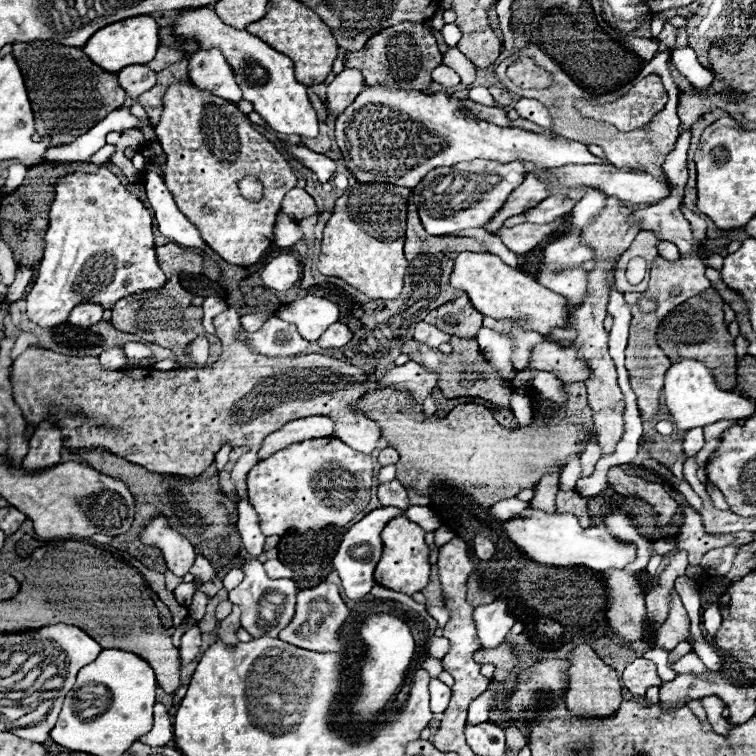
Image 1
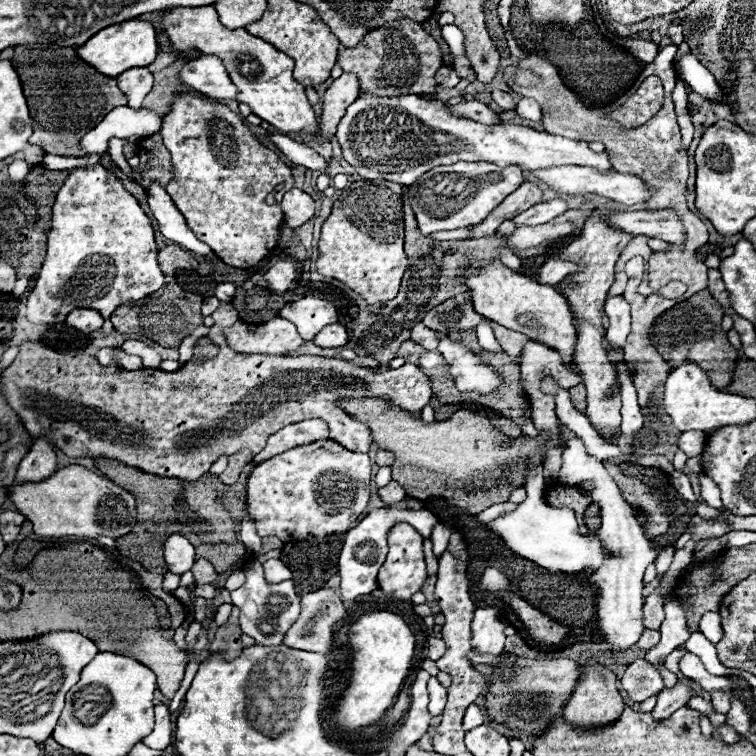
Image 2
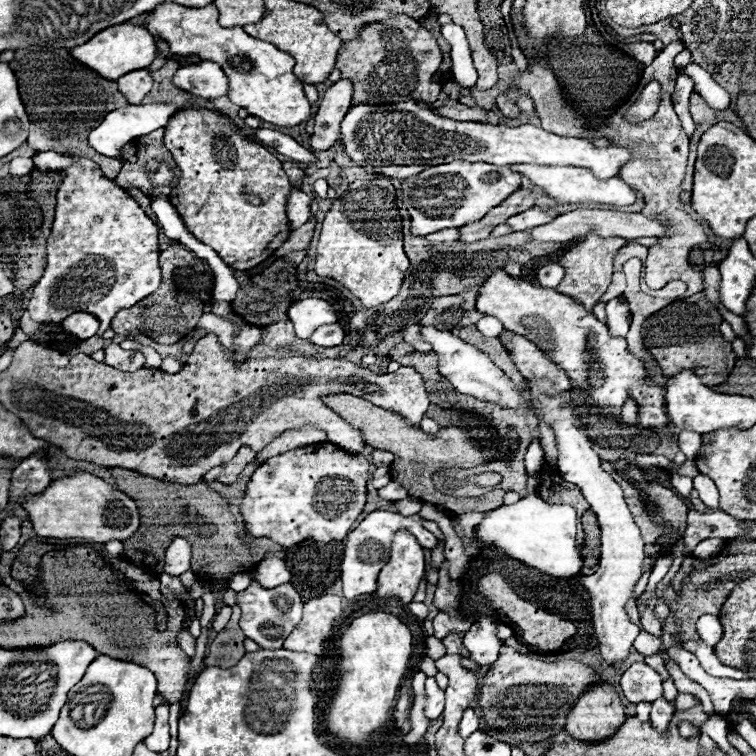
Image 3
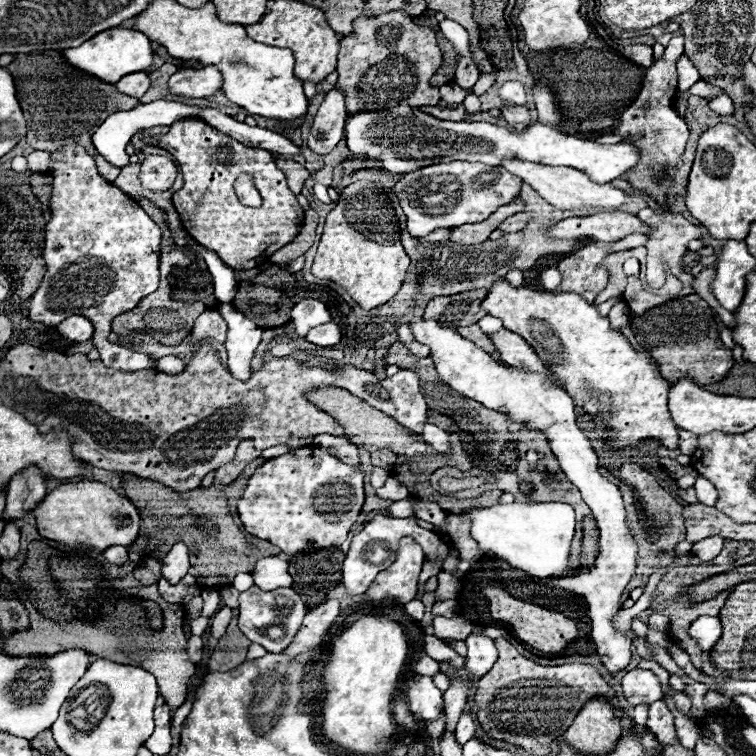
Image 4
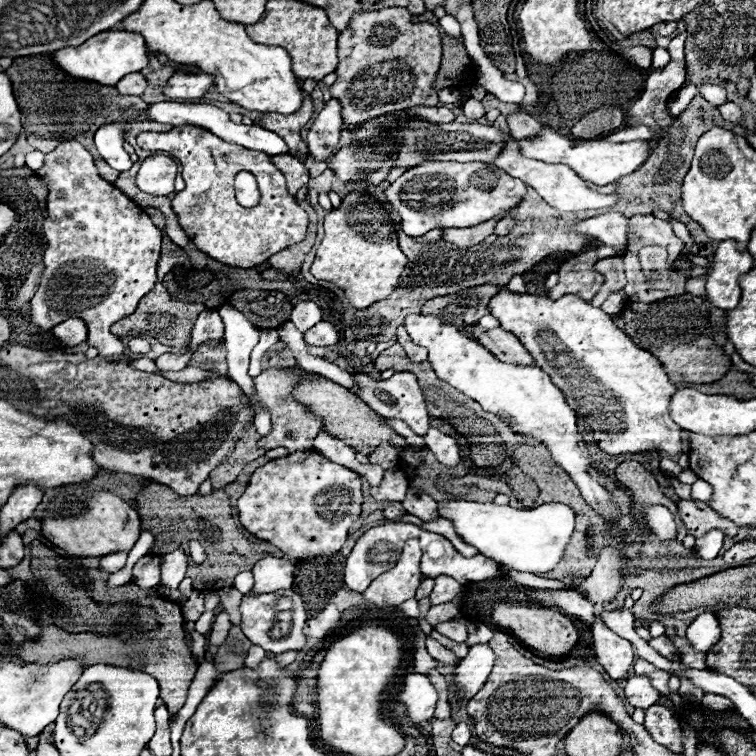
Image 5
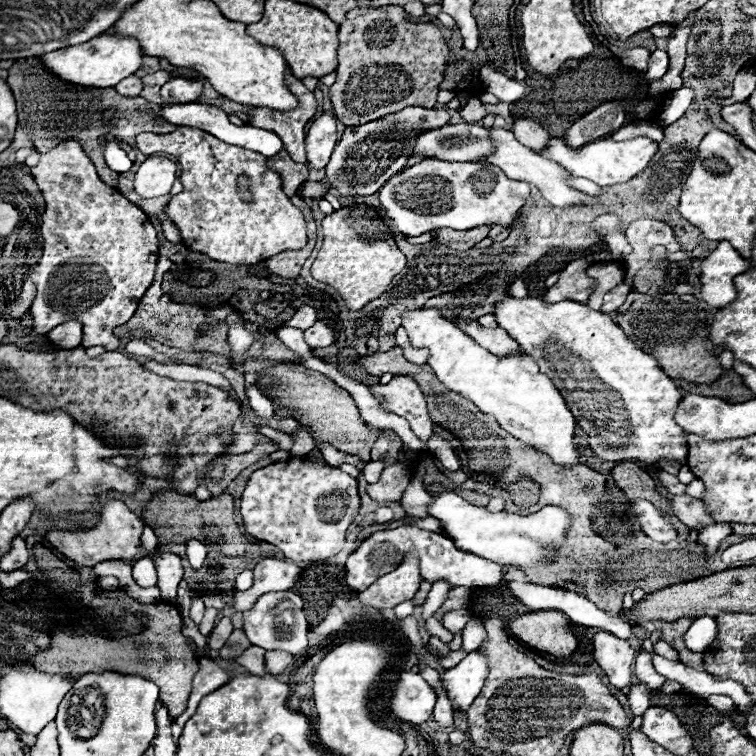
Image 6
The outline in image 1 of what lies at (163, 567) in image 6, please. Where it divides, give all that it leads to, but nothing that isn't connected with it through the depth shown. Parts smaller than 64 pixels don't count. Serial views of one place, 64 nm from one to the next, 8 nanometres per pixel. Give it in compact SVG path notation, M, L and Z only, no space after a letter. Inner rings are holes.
M164 516L154 518L148 526L145 526L140 535L140 541L144 544L154 544L162 550L168 570L172 570L176 576L188 574L188 570L194 564L196 552L194 546L178 532L174 532Z

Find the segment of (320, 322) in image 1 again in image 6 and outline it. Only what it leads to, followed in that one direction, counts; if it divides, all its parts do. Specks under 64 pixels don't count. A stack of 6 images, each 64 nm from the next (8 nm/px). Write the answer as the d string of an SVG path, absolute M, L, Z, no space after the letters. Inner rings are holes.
M302 306L302 308L286 322L286 326L304 330L304 328L310 328L314 322L316 322L316 310L314 310L312 306Z

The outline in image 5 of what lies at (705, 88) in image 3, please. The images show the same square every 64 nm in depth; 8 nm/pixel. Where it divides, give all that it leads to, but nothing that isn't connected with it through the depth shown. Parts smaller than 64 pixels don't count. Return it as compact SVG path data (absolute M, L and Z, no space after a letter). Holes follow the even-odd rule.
M734 102L722 104L722 106L718 106L718 110L720 110L724 120L728 120L732 124L738 124L738 126L744 126L744 122L742 122L742 110Z

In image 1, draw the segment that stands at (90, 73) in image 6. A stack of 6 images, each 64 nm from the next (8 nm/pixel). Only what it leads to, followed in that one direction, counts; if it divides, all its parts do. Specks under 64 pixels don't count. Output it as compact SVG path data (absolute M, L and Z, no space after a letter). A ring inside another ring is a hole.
M150 16L126 18L100 28L82 48L84 54L106 72L120 72L120 68L126 68L128 64L148 64L154 60L158 50L158 24Z

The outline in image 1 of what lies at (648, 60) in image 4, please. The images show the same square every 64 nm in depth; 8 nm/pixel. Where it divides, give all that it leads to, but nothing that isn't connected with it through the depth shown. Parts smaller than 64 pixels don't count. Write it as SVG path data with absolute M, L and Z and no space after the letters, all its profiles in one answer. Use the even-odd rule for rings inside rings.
M626 36L626 46L634 50L642 60L652 60L652 56L658 52L658 42L648 38L630 38Z

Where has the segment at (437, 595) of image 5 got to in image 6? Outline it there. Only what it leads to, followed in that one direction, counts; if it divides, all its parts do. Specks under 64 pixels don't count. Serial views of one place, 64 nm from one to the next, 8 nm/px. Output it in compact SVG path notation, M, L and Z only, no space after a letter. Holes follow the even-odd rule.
M434 582L432 584L432 590L430 590L430 594L428 594L428 598L426 598L424 606L422 606L422 618L424 620L428 620L442 606L442 602L446 600L450 590L452 590L452 586L446 584L446 582Z

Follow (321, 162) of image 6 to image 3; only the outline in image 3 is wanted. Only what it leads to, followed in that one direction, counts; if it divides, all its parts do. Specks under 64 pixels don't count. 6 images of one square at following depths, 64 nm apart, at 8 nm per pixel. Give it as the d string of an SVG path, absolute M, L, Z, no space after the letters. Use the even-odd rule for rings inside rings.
M338 80L330 86L320 102L314 118L314 132L310 136L310 146L314 152L330 150L340 140L340 124L350 108L352 82Z

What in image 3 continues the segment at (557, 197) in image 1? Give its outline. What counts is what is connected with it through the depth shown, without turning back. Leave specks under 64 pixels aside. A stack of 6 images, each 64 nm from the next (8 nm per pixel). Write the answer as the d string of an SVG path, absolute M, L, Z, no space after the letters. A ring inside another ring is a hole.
M530 208L530 210L526 210L526 212L520 212L520 214L512 216L512 218L508 218L506 224L508 224L514 232L520 232L520 230L528 230L528 228L536 228L536 226L540 226L540 224L546 224L548 220L556 218L556 212L558 212L558 208L554 208L554 210L550 210L550 212L542 212L540 208Z

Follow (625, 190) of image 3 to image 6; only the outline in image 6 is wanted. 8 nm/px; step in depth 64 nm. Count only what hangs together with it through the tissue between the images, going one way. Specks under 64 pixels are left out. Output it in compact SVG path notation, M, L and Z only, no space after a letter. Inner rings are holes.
M492 128L492 130L490 130L490 140L492 140L492 144L494 144L494 152L488 154L488 156L484 158L484 162L502 168L504 174L506 174L508 178L512 178L512 180L524 180L524 182L536 186L536 188L540 190L540 194L542 194L546 200L550 200L552 206L570 208L570 206L576 206L576 204L592 204L592 202L596 202L594 196L588 196L588 194L584 194L584 192L580 192L580 190L574 190L574 188L568 184L568 180L570 180L572 176L570 176L560 164L556 164L556 162L552 162L552 160L544 160L544 156L540 156L538 152L522 146L522 144L514 138L514 134L512 134L510 130Z

